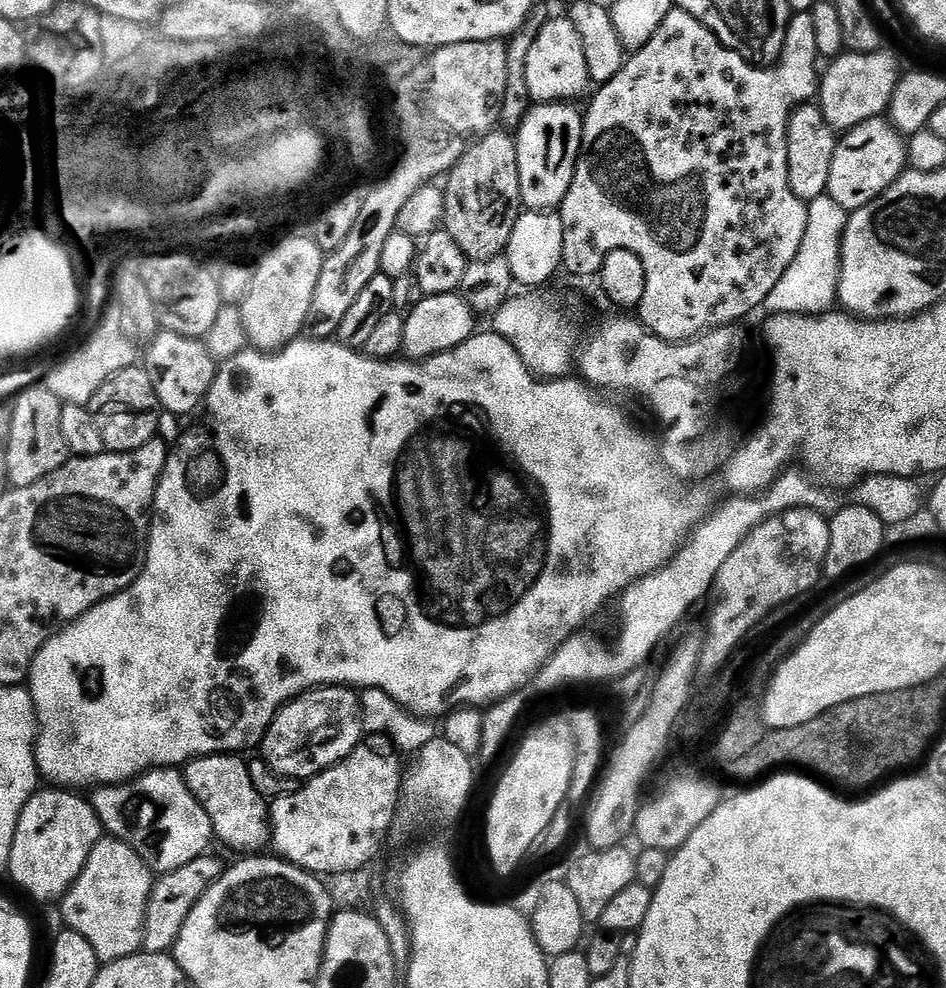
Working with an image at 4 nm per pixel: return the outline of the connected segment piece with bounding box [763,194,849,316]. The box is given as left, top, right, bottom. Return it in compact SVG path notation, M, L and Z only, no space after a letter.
M826 194L808 204L806 238L802 238L802 246L798 246L798 254L794 262L790 262L790 270L786 270L786 274L782 274L782 279L778 281L778 286L770 290L770 298L766 298L763 306L765 313L818 316L837 307L840 294L840 244L844 241L844 228L848 225L848 217L849 213Z

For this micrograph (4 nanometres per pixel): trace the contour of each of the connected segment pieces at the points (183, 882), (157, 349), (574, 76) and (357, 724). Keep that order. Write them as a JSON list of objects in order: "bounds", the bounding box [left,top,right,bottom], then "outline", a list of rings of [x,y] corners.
[{"bounds":[143,854,226,953],"outline":[[[205,854],[194,858],[194,862],[186,862],[186,866],[178,866],[178,870],[163,873],[153,883],[152,893],[148,899],[148,906],[146,908],[146,918],[144,919],[143,951],[171,953],[175,949],[178,942],[178,934],[182,934],[182,926],[186,922],[190,910],[194,910],[194,906],[204,897],[206,890],[210,890],[210,886],[214,886],[214,882],[218,882],[218,878],[224,875],[226,871],[226,864],[223,864],[218,857],[212,855]]]},{"bounds":[142,331,218,418],"outline":[[[161,331],[153,337],[142,356],[142,367],[150,374],[154,394],[158,394],[161,409],[187,418],[196,407],[203,405],[212,389],[218,365],[210,354],[207,343],[195,336],[183,336],[177,332]]]},{"bounds":[526,18,590,104],"outline":[[[567,18],[545,19],[534,46],[530,46],[530,54],[526,54],[526,84],[530,98],[536,104],[576,102],[590,88],[582,38],[578,38],[578,30],[574,30]]]},{"bounds":[262,687,364,782],"outline":[[[351,687],[313,688],[277,712],[264,735],[262,759],[279,776],[307,782],[319,772],[333,768],[337,762],[346,759],[361,744],[364,735],[360,697]]]}]

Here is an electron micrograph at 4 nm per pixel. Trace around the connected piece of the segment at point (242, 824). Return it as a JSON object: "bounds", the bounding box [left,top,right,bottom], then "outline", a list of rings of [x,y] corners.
{"bounds":[182,755,272,854],"outline":[[[243,755],[200,756],[183,765],[182,771],[194,798],[198,798],[202,810],[206,810],[206,818],[210,818],[210,826],[219,843],[221,840],[226,847],[240,852],[236,854],[260,854],[269,847],[272,839],[270,804],[254,790]]]}

